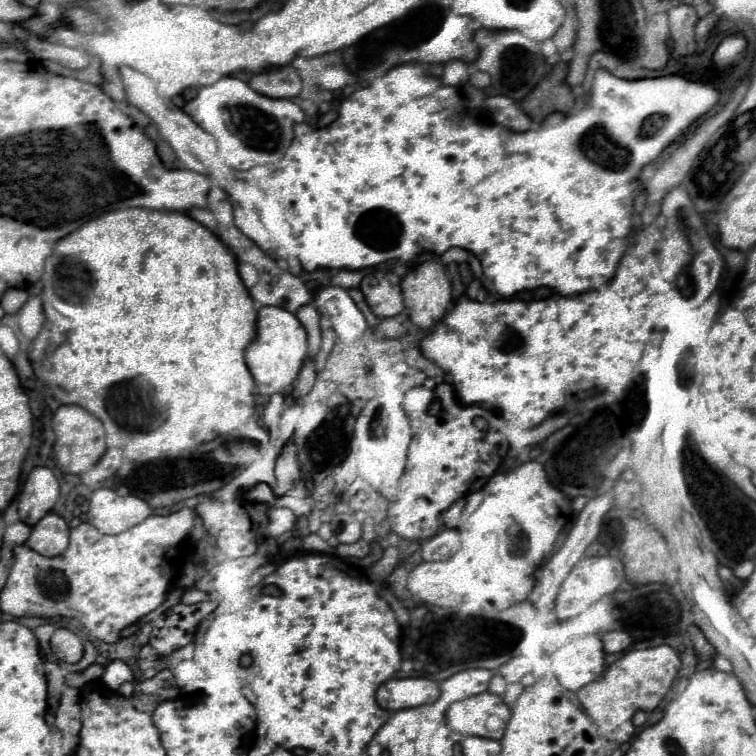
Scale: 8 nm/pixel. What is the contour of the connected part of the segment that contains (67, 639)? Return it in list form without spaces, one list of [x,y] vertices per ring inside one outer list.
[[[58,628],[52,634],[50,646],[52,646],[52,652],[56,654],[56,658],[62,662],[78,662],[84,654],[84,648],[82,648],[82,642],[78,640],[78,636],[66,628]]]

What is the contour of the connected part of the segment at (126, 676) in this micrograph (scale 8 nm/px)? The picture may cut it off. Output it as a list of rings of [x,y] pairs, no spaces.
[[[110,662],[106,666],[106,672],[102,674],[102,682],[114,692],[120,688],[120,684],[130,680],[132,680],[132,670],[124,662]]]

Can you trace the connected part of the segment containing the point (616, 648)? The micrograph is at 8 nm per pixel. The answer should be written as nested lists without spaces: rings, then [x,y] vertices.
[[[606,632],[602,634],[602,644],[604,644],[606,654],[618,654],[626,650],[632,644],[632,640],[626,632]]]

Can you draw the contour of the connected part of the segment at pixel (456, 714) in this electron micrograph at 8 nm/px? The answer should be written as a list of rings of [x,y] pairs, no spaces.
[[[482,692],[476,696],[470,696],[466,700],[454,702],[446,712],[446,724],[460,734],[472,734],[482,738],[500,740],[504,730],[488,730],[486,722],[490,716],[498,716],[502,722],[510,718],[508,706],[502,702],[500,696]]]

